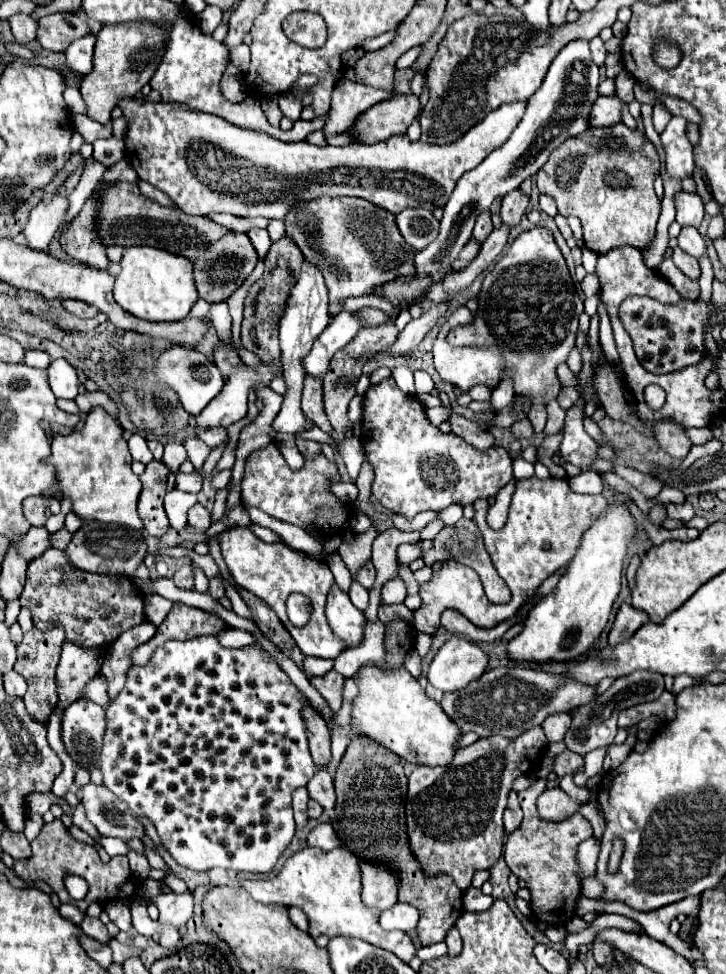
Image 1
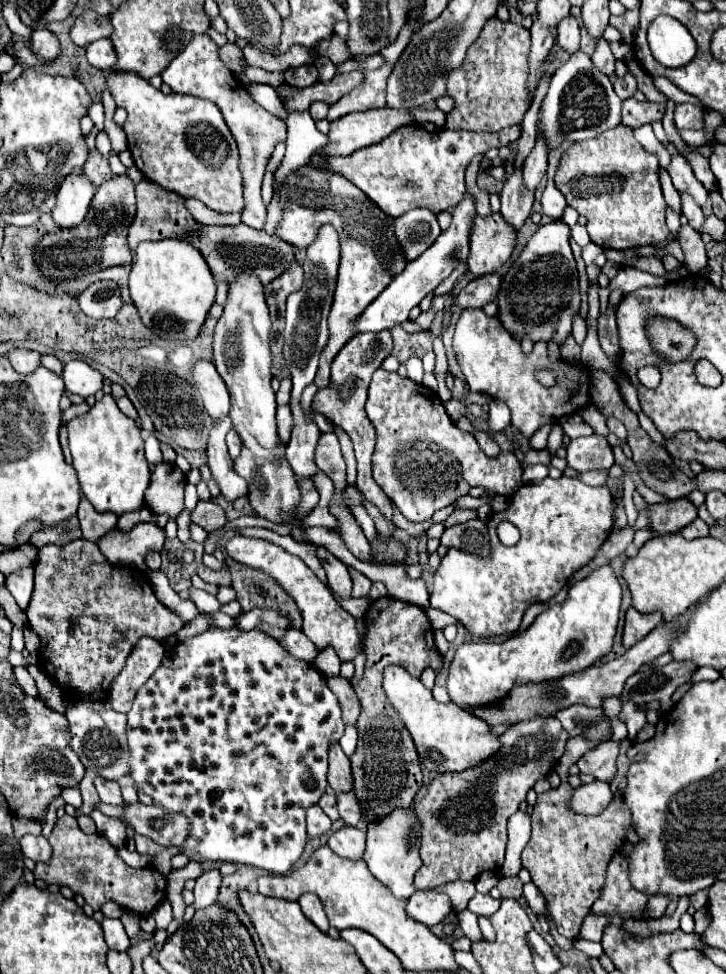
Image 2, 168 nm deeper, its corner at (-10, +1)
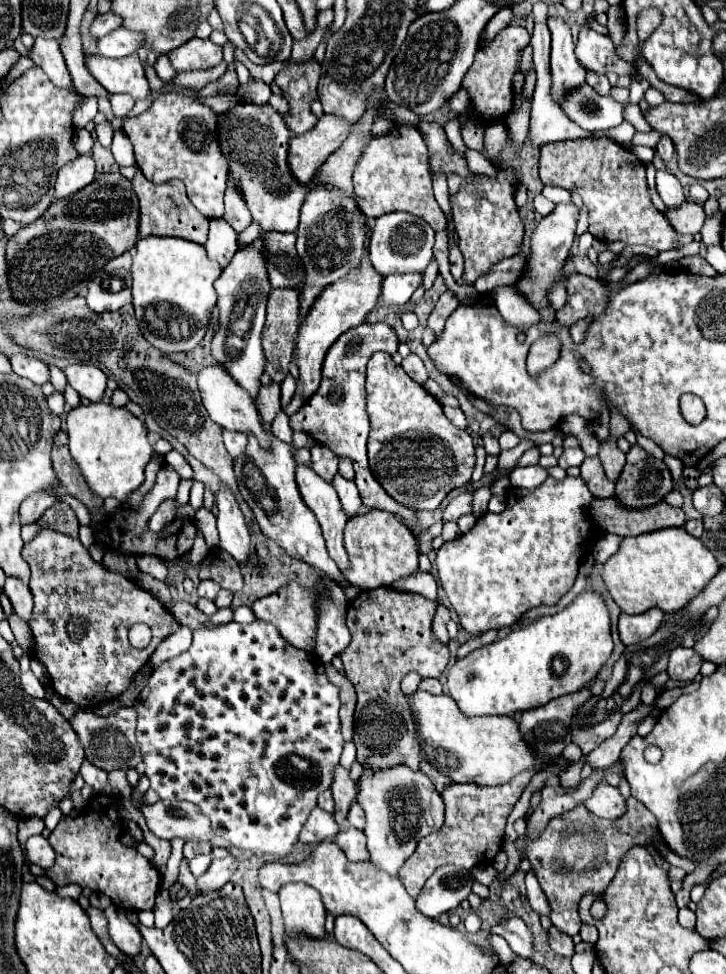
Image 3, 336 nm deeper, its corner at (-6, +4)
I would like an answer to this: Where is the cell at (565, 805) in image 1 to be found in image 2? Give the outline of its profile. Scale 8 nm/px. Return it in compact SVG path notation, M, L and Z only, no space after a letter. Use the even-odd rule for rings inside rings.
M593 781L589 785L581 785L573 789L573 795L569 799L569 809L581 815L599 815L611 801L613 793L609 783Z

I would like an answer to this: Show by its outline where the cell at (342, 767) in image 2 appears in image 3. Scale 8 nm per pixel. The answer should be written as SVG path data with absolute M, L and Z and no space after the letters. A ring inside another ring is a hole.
M343 766L335 768L335 782L333 782L331 790L333 790L333 800L335 800L335 814L333 816L335 816L335 822L343 828L347 822L347 812L357 796L357 786L349 778L349 770L345 770Z

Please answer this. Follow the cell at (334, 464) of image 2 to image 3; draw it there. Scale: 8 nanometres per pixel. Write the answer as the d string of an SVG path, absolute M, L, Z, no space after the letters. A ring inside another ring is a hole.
M319 444L313 446L311 458L313 458L313 470L315 470L323 480L331 482L333 476L337 474L339 458L337 458L329 448L323 448L323 446L319 446Z

